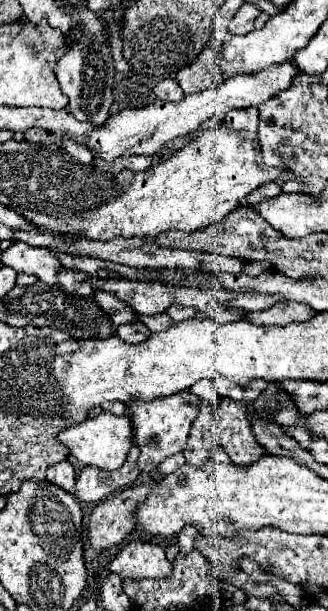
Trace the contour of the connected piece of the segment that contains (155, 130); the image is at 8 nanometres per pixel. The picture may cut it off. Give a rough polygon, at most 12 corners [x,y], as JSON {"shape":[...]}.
{"shape":[[295,64],[235,76],[181,102],[125,108],[89,134],[115,160],[155,154],[217,114],[285,90]]}

